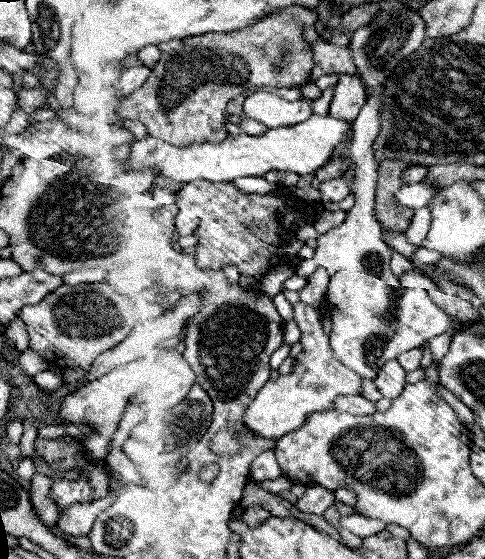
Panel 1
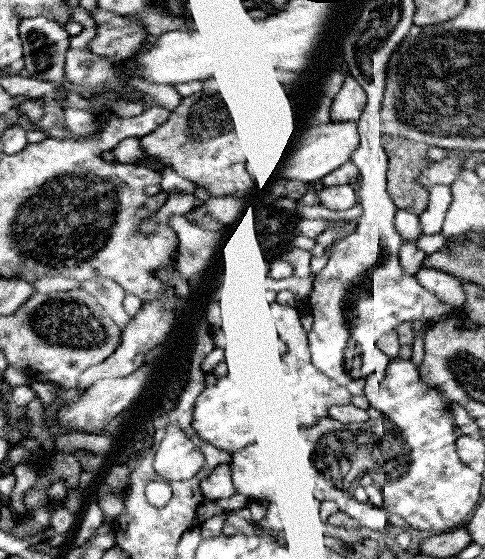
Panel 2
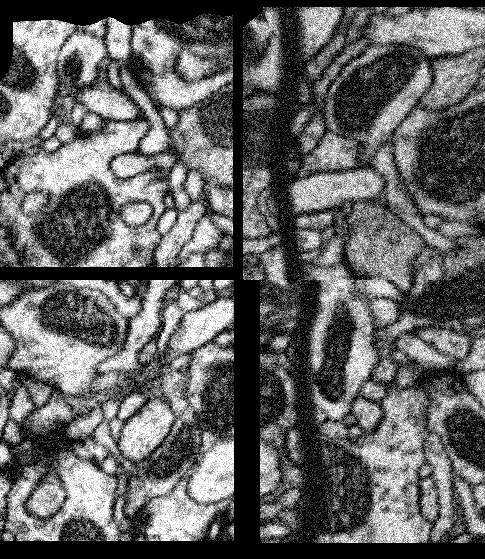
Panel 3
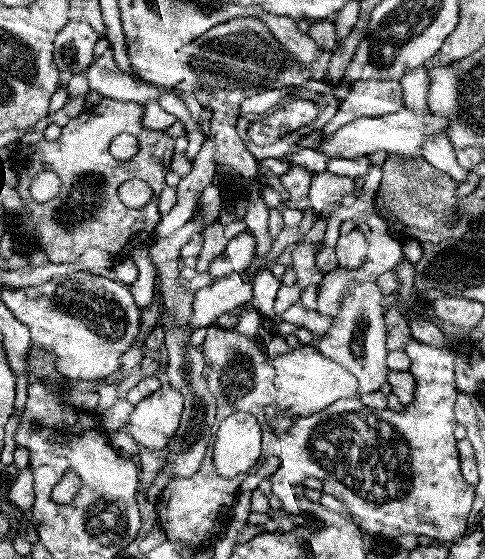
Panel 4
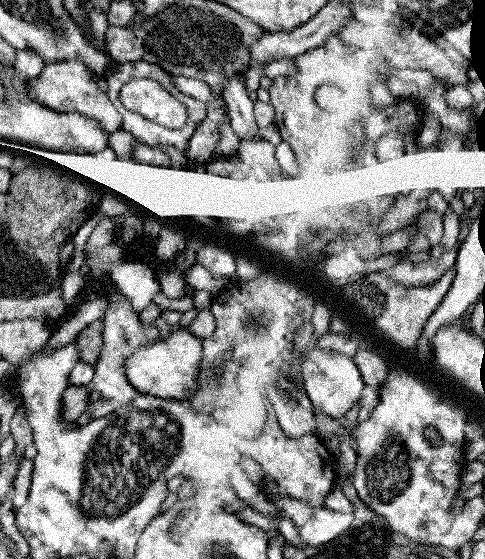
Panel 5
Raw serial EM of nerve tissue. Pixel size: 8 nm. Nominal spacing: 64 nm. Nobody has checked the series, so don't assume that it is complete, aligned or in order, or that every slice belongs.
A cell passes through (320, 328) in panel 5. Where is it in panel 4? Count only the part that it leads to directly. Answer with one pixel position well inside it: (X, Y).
(151, 316)

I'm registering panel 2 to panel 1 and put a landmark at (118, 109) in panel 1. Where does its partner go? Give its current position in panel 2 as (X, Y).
(139, 149)

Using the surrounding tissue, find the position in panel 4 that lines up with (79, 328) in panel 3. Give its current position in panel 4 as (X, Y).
(85, 316)

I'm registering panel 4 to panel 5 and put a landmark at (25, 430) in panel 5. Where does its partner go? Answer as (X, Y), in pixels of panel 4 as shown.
(459, 408)

